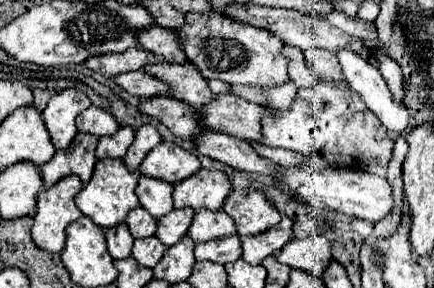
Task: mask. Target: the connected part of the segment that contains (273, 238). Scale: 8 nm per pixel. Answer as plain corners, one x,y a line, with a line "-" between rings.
283,216
283,220
255,236
241,236
243,260
249,264
259,264
265,256
277,254
293,238
293,220

